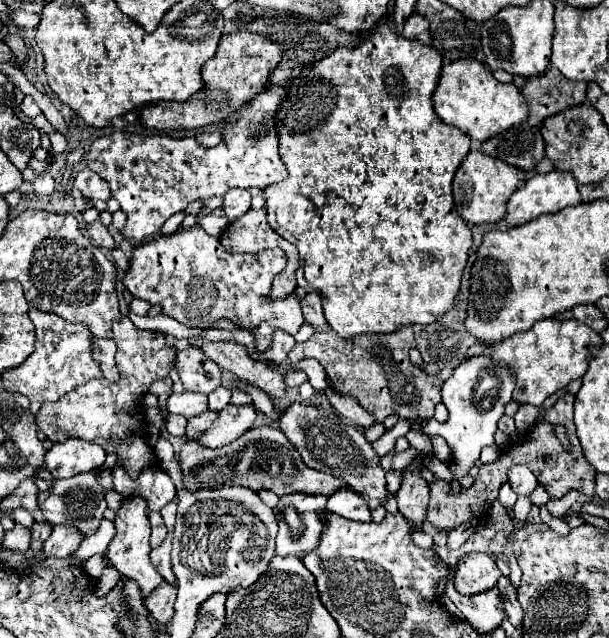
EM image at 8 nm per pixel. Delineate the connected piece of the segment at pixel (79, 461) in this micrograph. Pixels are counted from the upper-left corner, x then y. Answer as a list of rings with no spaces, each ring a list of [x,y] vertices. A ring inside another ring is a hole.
[[[67,439],[55,443],[45,455],[45,467],[55,479],[69,479],[79,473],[93,471],[105,463],[105,451],[97,443],[85,439]]]

